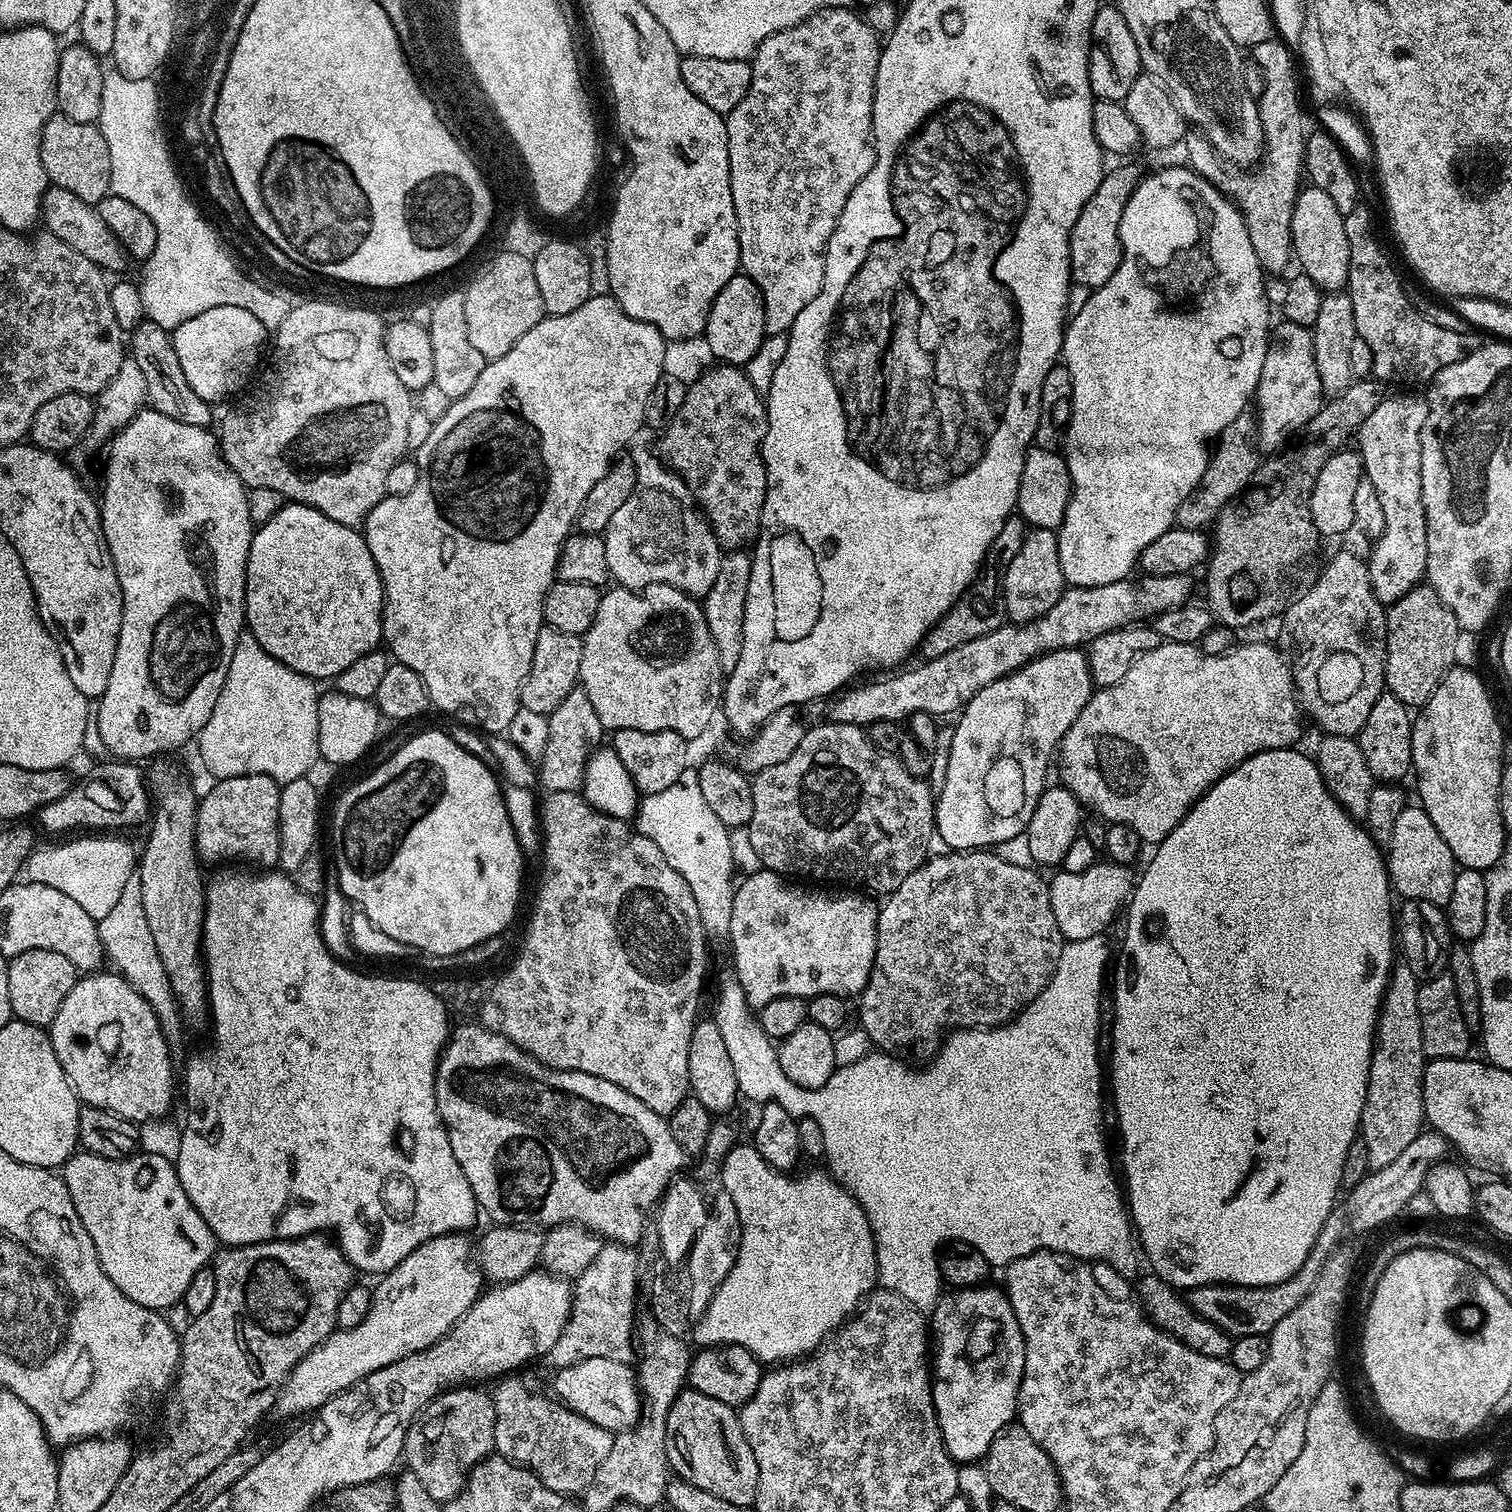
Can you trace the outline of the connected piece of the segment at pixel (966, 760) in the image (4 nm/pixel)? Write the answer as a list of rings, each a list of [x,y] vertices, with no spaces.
[[[1064,648],[1060,651],[1047,652],[1044,655],[1037,656],[1015,672],[1000,677],[997,681],[990,682],[984,689],[978,690],[978,692],[974,694],[974,698],[970,698],[970,702],[964,705],[962,711],[959,713],[958,719],[960,719],[960,721],[955,721],[953,730],[954,740],[951,743],[945,786],[943,786],[942,790],[935,797],[936,822],[934,832],[948,843],[949,849],[958,852],[988,850],[993,846],[1006,842],[1008,838],[1014,838],[1015,835],[1027,833],[1030,818],[1038,806],[1038,798],[1043,794],[1046,787],[1046,781],[1044,781],[1044,779],[1048,776],[1048,763],[1050,763],[1051,760],[1053,763],[1054,757],[1057,755],[1060,747],[1061,738],[1066,734],[1066,730],[1070,730],[1070,726],[1074,726],[1074,718],[1078,718],[1078,714],[1082,714],[1082,706],[1086,706],[1086,702],[1091,698],[1093,691],[1094,685],[1092,675],[1088,672],[1087,655],[1085,655],[1083,651],[1075,648]]]

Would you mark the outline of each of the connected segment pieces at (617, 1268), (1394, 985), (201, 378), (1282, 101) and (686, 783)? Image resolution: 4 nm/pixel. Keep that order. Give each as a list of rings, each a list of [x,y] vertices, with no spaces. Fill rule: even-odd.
[[[615,1242],[605,1243],[603,1247],[601,1247],[600,1253],[598,1254],[598,1258],[594,1258],[594,1262],[590,1262],[590,1266],[586,1266],[586,1270],[582,1270],[582,1274],[578,1277],[575,1277],[574,1287],[572,1290],[572,1313],[570,1314],[570,1318],[568,1319],[566,1326],[562,1330],[562,1334],[558,1338],[558,1342],[554,1342],[554,1346],[552,1347],[552,1351],[550,1353],[550,1361],[552,1360],[552,1364],[554,1366],[553,1369],[559,1370],[562,1368],[569,1368],[571,1364],[576,1364],[580,1360],[585,1360],[586,1358],[614,1358],[615,1360],[623,1360],[625,1362],[631,1361],[633,1359],[634,1350],[632,1354],[632,1327],[634,1327],[636,1324],[636,1274],[638,1275],[637,1253],[633,1251],[631,1247],[622,1244],[617,1244]]]
[[[1400,962],[1392,969],[1388,978],[1388,989],[1384,991],[1384,1001],[1380,1004],[1380,1017],[1376,1019],[1376,1038],[1372,1041],[1372,1057],[1370,1058],[1370,1074],[1366,1086],[1366,1102],[1360,1115],[1360,1131],[1358,1136],[1365,1140],[1369,1155],[1369,1169],[1390,1166],[1410,1142],[1419,1136],[1425,1127],[1424,1119],[1424,1065],[1426,1057],[1422,1046],[1422,1022],[1418,1010],[1418,990],[1420,984],[1410,966]]]
[[[214,306],[214,310],[202,310],[202,314],[194,314],[194,318],[171,329],[170,335],[186,382],[190,382],[198,398],[216,406],[227,396],[235,397],[241,391],[239,388],[253,379],[264,339],[267,336],[269,339],[270,332],[250,310],[242,310],[242,306]]]
[[[1273,38],[1266,42],[1258,42],[1258,46],[1254,46],[1250,49],[1251,59],[1255,60],[1256,65],[1264,72],[1264,89],[1262,94],[1258,97],[1258,103],[1260,105],[1260,117],[1262,118],[1262,130],[1264,131],[1264,155],[1259,164],[1255,165],[1251,170],[1240,170],[1237,176],[1228,176],[1222,183],[1222,188],[1225,193],[1234,201],[1237,208],[1244,216],[1246,222],[1246,230],[1250,234],[1250,246],[1254,246],[1254,254],[1258,254],[1258,262],[1265,273],[1272,274],[1272,272],[1284,272],[1288,268],[1288,263],[1291,265],[1294,260],[1294,253],[1292,250],[1292,219],[1294,218],[1294,202],[1296,201],[1296,195],[1300,192],[1302,187],[1302,175],[1304,171],[1304,151],[1306,150],[1306,142],[1308,141],[1309,129],[1304,128],[1304,108],[1300,105],[1300,84],[1296,81],[1296,66],[1298,70],[1298,64],[1295,60],[1292,61],[1292,54],[1294,58],[1294,52],[1287,48],[1279,38]]]
[[[692,766],[685,768],[674,786],[666,786],[666,790],[658,790],[658,794],[644,796],[636,810],[634,827],[650,838],[650,842],[662,850],[662,858],[666,858],[666,862],[670,862],[670,866],[686,878],[686,886],[690,886],[690,894],[694,894],[694,902],[698,902],[698,914],[705,933],[727,933],[730,914],[734,910],[730,830],[722,826],[722,822],[718,822],[716,815],[710,811],[710,806],[706,806],[697,769]]]

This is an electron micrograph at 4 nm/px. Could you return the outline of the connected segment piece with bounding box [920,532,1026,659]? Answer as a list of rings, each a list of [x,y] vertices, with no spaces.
[[[1008,532],[1008,544],[996,544],[992,542],[990,549],[984,556],[984,563],[981,567],[979,578],[973,580],[972,585],[960,596],[954,604],[924,636],[920,652],[925,659],[941,657],[949,650],[962,646],[965,642],[971,642],[973,638],[985,636],[1002,626],[1006,613],[1001,601],[984,602],[984,596],[997,595],[1000,579],[1004,568],[1013,561],[1016,554],[1021,550],[1022,542],[1026,532]]]

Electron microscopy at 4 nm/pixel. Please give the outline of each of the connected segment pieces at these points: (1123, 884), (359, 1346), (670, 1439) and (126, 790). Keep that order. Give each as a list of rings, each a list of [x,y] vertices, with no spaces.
[[[1097,862],[1082,874],[1070,874],[1063,870],[1050,880],[1052,909],[1054,919],[1058,922],[1058,930],[1064,935],[1065,941],[1081,940],[1107,933],[1112,919],[1121,915],[1126,901],[1132,895],[1134,872],[1127,864]]]
[[[464,1234],[439,1236],[402,1258],[402,1262],[398,1262],[398,1266],[394,1266],[394,1270],[387,1272],[381,1279],[384,1281],[372,1288],[372,1305],[360,1325],[330,1333],[323,1344],[310,1350],[310,1354],[306,1354],[294,1365],[276,1399],[275,1411],[284,1416],[315,1413],[330,1398],[334,1398],[339,1392],[345,1392],[347,1388],[354,1386],[354,1382],[374,1374],[374,1370],[382,1370],[410,1354],[418,1354],[442,1339],[482,1295],[482,1273],[474,1259],[473,1241],[471,1244],[468,1238]]]
[[[688,1386],[674,1398],[664,1429],[668,1467],[679,1479],[698,1486],[698,1490],[715,1494],[725,1502],[734,1502],[734,1506],[755,1505],[758,1494],[758,1462],[754,1462],[754,1450],[750,1450],[750,1442],[746,1442],[746,1434],[742,1434],[737,1409]]]
[[[119,758],[100,764],[89,780],[77,779],[62,798],[47,804],[38,813],[40,824],[48,832],[72,832],[75,828],[132,828],[149,819],[150,789],[141,765]]]

